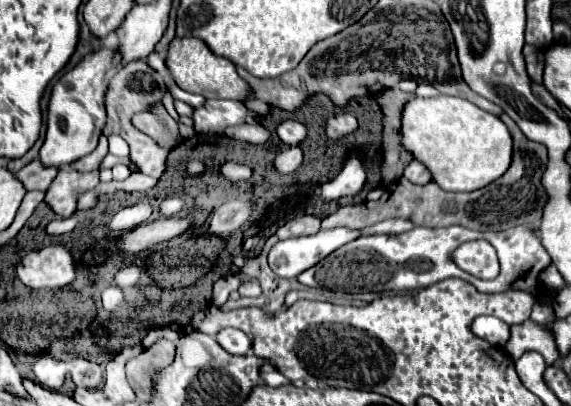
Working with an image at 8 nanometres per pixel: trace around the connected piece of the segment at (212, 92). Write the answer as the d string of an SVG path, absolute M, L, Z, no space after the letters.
M174 37L168 45L166 67L172 73L176 85L184 91L204 95L206 99L238 99L246 101L250 97L248 83L242 81L236 73L236 67L226 57L214 55L208 45L196 37Z

